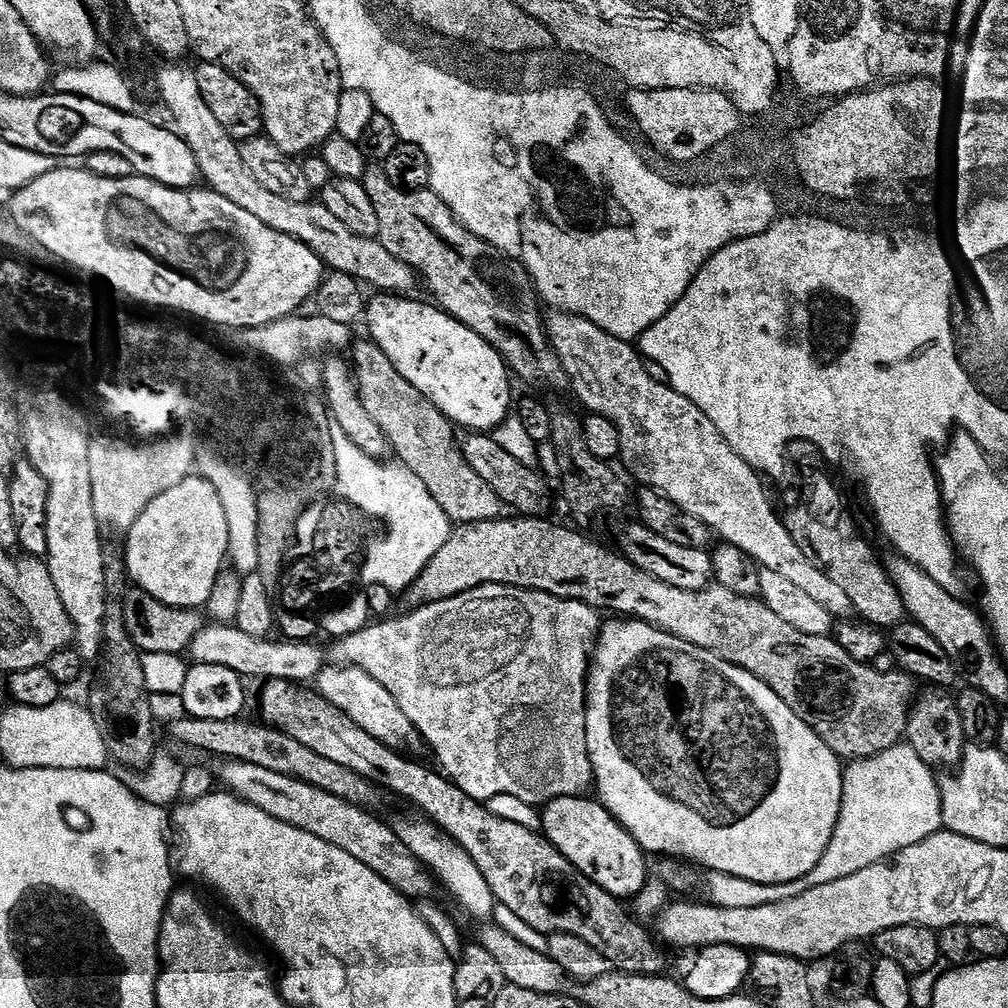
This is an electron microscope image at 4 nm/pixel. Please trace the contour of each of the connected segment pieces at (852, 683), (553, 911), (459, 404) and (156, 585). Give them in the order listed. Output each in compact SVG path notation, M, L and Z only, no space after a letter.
M517 515L514 519L516 520L501 518L453 527L452 536L446 542L446 546L442 546L442 550L431 559L426 570L416 579L412 587L408 589L406 593L408 608L412 610L423 608L425 604L449 600L487 584L501 584L511 588L525 588L535 592L545 592L551 596L557 596L559 600L577 600L583 604L590 605L594 609L603 610L605 613L607 613L606 611L616 612L612 614L619 614L621 617L633 620L643 620L644 623L654 626L666 634L674 634L674 638L682 638L682 642L690 642L702 650L710 650L714 654L718 654L718 658L722 658L739 668L745 668L750 674L754 674L754 678L766 682L766 686L770 686L770 690L774 690L774 694L778 694L778 698L782 698L782 702L786 702L786 706L790 706L790 710L794 714L798 714L798 718L802 718L802 722L806 722L806 726L813 728L818 734L818 738L822 738L822 742L826 742L826 746L830 746L830 750L834 750L834 754L839 756L841 761L851 762L877 756L886 750L890 750L894 745L901 743L905 739L908 730L908 717L918 696L918 687L916 688L918 684L915 679L904 671L879 672L878 669L872 668L876 666L873 666L871 663L863 664L855 660L849 652L842 650L842 646L832 636L811 636L810 634L802 634L802 630L794 630L794 626L790 626L790 622L784 621L783 618L778 618L778 614L774 614L774 610L767 608L763 599L734 594L734 590L726 590L719 586L709 586L701 592L678 590L678 586L670 586L670 582L662 582L658 578L646 574L646 570L634 566L619 551L613 550L611 552L610 549L603 548L600 544L595 544L590 537L583 536L582 533L575 532L572 528L563 528L560 524L551 524L550 521L546 520L547 518Z
M269 680L263 685L264 688L260 692L260 712L263 723L267 724L269 728L277 728L279 732L286 733L290 738L298 738L298 742L302 742L302 746L310 746L310 750L314 750L314 754L322 754L322 758L330 758L330 762L338 762L338 766L346 766L346 770L354 770L358 774L362 774L362 778L371 780L372 783L380 785L385 793L391 794L393 792L396 796L401 796L404 800L409 800L412 804L417 804L422 811L425 812L427 819L435 824L442 832L451 836L455 840L458 847L466 850L466 854L470 854L470 858L474 858L474 866L478 866L478 870L482 870L482 878L486 878L486 882L490 886L490 890L496 896L496 903L506 906L507 909L514 910L519 918L522 918L527 925L532 926L534 930L540 931L544 936L573 936L574 938L582 938L582 942L586 942L590 946L594 946L598 950L598 954L602 954L607 958L609 965L613 969L629 972L632 976L663 976L669 971L668 960L664 957L665 949L662 947L661 941L655 935L652 936L647 932L645 925L637 920L631 911L628 912L623 908L621 901L617 897L610 895L606 890L602 890L602 886L595 884L590 878L586 878L586 874L582 874L574 867L564 855L560 853L557 848L549 842L548 837L541 834L535 828L527 828L526 826L518 826L518 822L506 822L506 818L498 818L493 812L488 809L487 803L470 798L470 794L462 791L457 784L453 784L447 776L441 774L435 767L427 768L424 764L419 764L416 760L411 760L410 757L404 756L408 754L401 754L397 749L386 746L382 742L378 742L378 738L370 738L370 734L366 734L366 730L362 730L351 720L350 717L345 716L344 713L336 709L330 701L327 701L324 696L316 690L308 686L301 686L299 683L290 680Z
M391 294L373 296L366 313L371 343L384 351L386 358L398 366L398 374L410 386L418 386L447 420L461 429L488 434L508 419L514 408L514 380L508 365L490 342L435 303L423 304L412 300L416 298Z
M199 474L187 476L182 482L178 482L178 486L170 486L170 490L166 490L166 494L158 494L158 498L154 498L150 502L150 506L146 506L146 510L142 510L138 522L134 522L134 526L127 532L126 540L128 540L128 545L122 549L122 555L128 569L131 583L135 585L135 587L141 588L146 594L158 598L158 602L162 602L171 608L203 609L203 604L211 598L212 591L216 588L216 579L220 576L220 567L222 567L223 564L226 564L226 561L228 560L226 510L222 510L222 501L218 498L218 490L214 490L214 486L210 486L210 482L206 482L203 476Z

